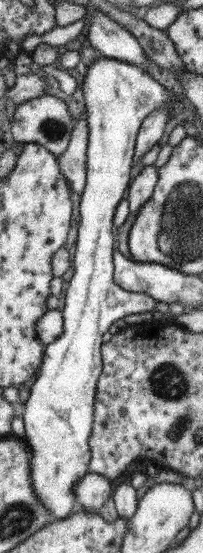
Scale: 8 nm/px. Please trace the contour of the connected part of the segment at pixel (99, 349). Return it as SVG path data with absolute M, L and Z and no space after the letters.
M102 56L94 60L83 79L83 99L89 125L89 146L87 151L87 186L81 194L79 205L80 224L77 237L74 271L69 276L69 286L65 297L64 333L48 345L44 363L39 369L35 382L30 388L29 398L25 403L23 412L26 421L26 441L31 449L31 462L33 465L33 484L36 497L49 509L54 519L66 519L80 508L76 487L79 480L91 471L92 450L89 444L95 424L95 401L97 398L97 384L103 372L103 345L102 335L108 333L110 325L125 315L152 311L156 301L144 293L137 295L127 290L122 290L115 281L115 252L114 228L116 206L124 197L126 187L129 187L130 165L132 165L132 151L135 151L134 137L139 131L142 119L158 108L168 108L169 116L173 118L182 111L187 103L173 101L171 92L162 89L150 75L140 71L139 67L130 65L114 58Z

